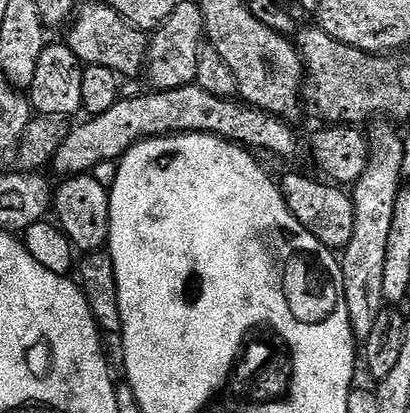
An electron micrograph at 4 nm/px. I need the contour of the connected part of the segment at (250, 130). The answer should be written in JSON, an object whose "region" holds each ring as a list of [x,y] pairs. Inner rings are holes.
{"region":[[[195,84],[170,90],[153,90],[148,93],[137,94],[134,98],[122,96],[107,112],[86,117],[84,119],[86,122],[81,122],[78,126],[74,125],[65,142],[55,152],[51,170],[61,174],[60,176],[87,174],[93,172],[96,166],[103,164],[104,161],[117,162],[137,142],[144,142],[146,138],[164,138],[167,134],[213,134],[216,138],[225,138],[228,142],[235,142],[250,151],[266,150],[277,158],[289,158],[297,150],[297,134],[289,127],[290,123],[286,119],[250,106],[248,102],[237,98],[211,96],[211,92],[203,92],[203,88]]]}

